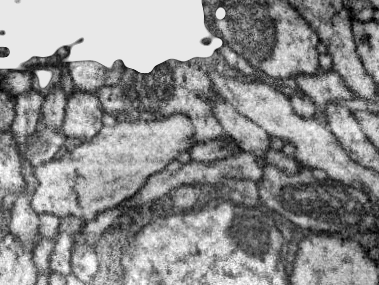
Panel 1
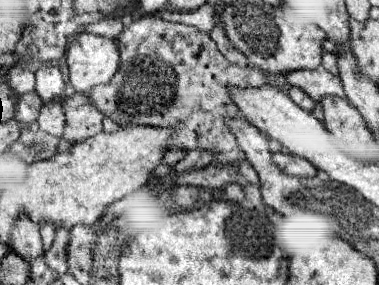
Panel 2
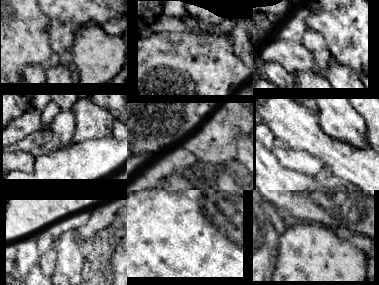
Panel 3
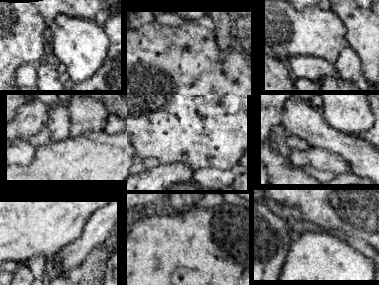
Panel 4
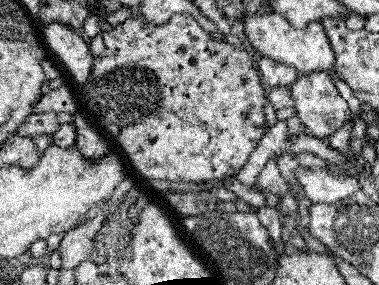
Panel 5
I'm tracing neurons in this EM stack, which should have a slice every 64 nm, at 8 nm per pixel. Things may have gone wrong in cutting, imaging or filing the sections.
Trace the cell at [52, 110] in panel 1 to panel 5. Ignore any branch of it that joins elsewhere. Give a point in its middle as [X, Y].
[66, 137]

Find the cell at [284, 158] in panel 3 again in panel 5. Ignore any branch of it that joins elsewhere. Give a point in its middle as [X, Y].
[319, 185]

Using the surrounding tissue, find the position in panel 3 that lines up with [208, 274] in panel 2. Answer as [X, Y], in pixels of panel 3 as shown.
[191, 256]

